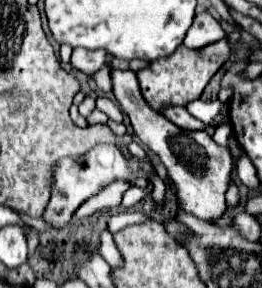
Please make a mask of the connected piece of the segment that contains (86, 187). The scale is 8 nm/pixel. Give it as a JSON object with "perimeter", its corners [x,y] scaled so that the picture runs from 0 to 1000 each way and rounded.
{"perimeter":[[[366,503],[359,517],[344,517],[321,545],[321,566],[290,566],[282,552],[237,552],[229,573],[206,587],[206,642],[198,642],[198,684],[183,705],[183,726],[168,740],[168,760],[183,774],[198,774],[198,788],[229,795],[244,788],[275,740],[298,726],[305,705],[321,705],[336,684],[382,670],[397,649],[412,649],[420,635],[466,622],[481,635],[504,635],[527,615],[573,622],[573,608],[588,608],[588,580],[565,559],[534,559],[519,545],[481,545],[466,538],[435,503]]]}

